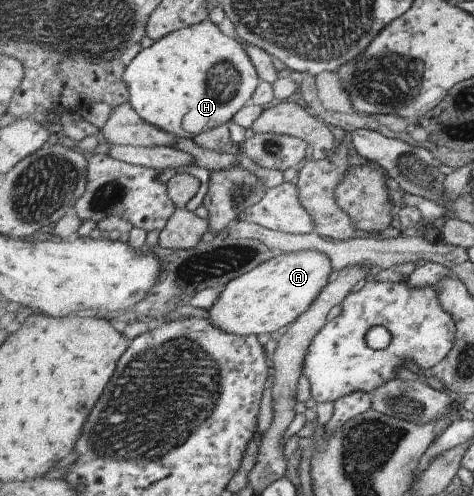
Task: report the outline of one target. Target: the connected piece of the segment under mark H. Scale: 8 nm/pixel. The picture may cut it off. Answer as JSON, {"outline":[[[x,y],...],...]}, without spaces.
{"outline":[[[207,19],[203,21],[203,23],[175,31],[167,35],[164,39],[155,41],[149,48],[142,49],[140,55],[130,64],[130,67],[127,67],[125,83],[127,88],[130,89],[130,103],[144,121],[181,138],[193,139],[196,135],[201,133],[201,131],[213,130],[214,128],[228,124],[230,119],[233,119],[233,115],[237,115],[243,107],[251,103],[255,91],[257,90],[257,85],[259,85],[259,78],[258,69],[255,68],[254,61],[250,59],[248,51],[243,49],[243,45],[241,45],[236,38],[227,37],[213,21]]]}

